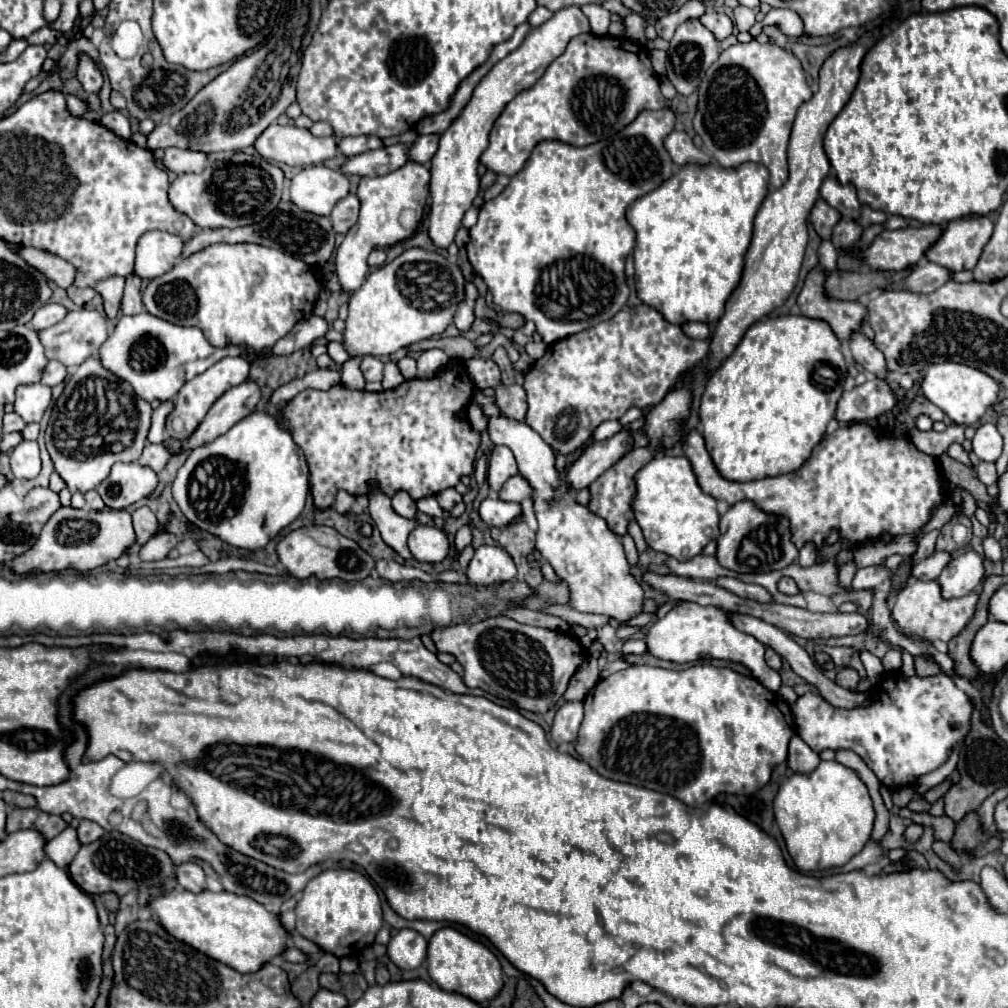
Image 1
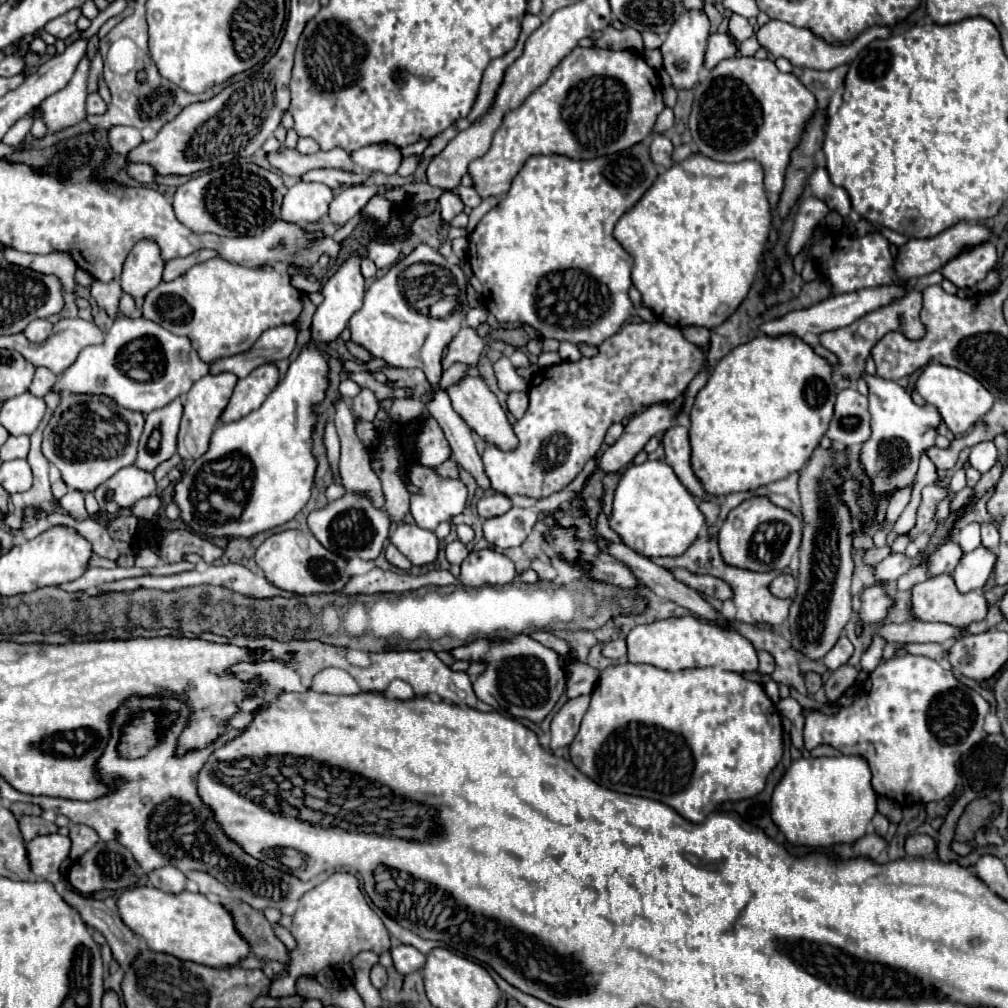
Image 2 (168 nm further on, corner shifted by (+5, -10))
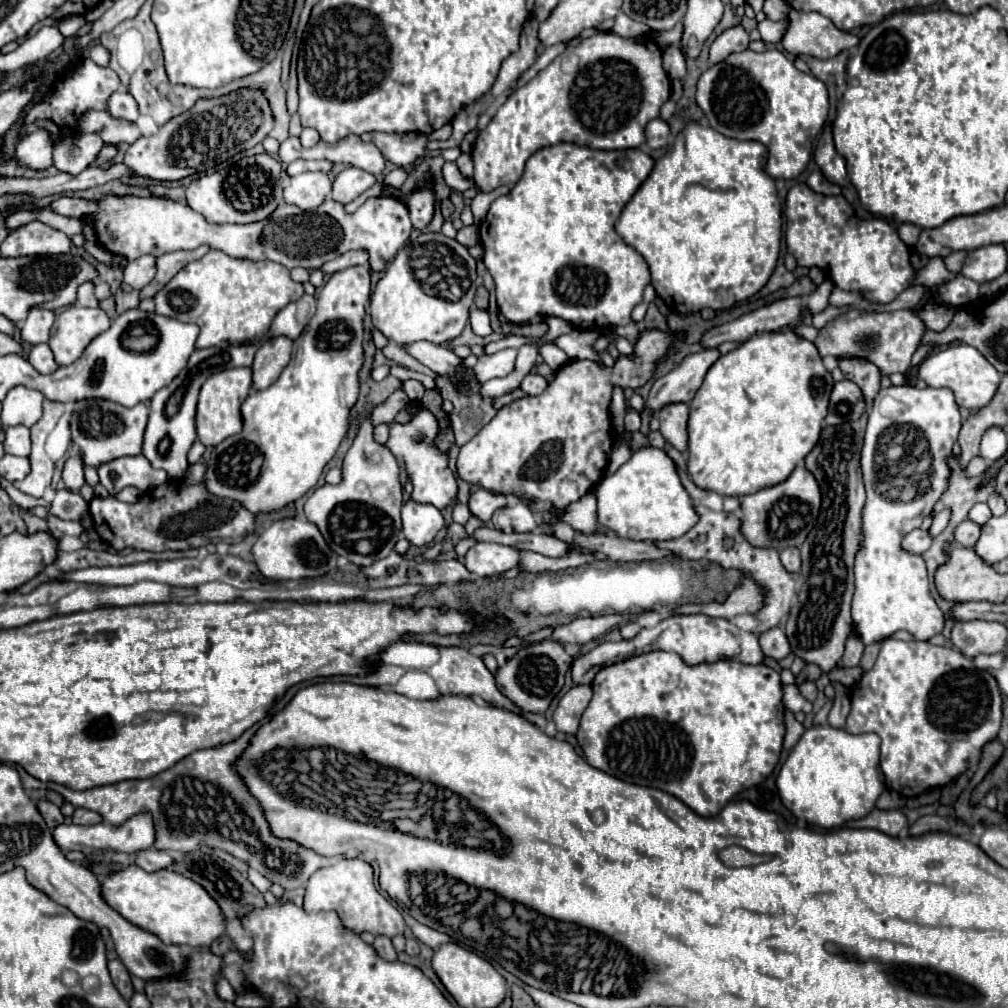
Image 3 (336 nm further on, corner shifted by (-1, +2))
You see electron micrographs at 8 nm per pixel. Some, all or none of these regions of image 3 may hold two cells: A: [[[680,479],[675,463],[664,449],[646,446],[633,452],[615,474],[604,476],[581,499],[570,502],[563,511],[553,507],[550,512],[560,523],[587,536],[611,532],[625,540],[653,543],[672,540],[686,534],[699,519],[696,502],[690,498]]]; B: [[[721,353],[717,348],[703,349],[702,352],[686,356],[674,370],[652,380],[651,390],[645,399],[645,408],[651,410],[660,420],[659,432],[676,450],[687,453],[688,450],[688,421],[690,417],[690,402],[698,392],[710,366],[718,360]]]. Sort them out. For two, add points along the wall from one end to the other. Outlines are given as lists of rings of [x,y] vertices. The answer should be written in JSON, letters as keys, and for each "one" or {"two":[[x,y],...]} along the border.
{"A":{"two":[[599,483],[595,492],[597,521],[606,531]]},"B":{"two":[[689,404],[681,402],[669,403],[655,413]]}}

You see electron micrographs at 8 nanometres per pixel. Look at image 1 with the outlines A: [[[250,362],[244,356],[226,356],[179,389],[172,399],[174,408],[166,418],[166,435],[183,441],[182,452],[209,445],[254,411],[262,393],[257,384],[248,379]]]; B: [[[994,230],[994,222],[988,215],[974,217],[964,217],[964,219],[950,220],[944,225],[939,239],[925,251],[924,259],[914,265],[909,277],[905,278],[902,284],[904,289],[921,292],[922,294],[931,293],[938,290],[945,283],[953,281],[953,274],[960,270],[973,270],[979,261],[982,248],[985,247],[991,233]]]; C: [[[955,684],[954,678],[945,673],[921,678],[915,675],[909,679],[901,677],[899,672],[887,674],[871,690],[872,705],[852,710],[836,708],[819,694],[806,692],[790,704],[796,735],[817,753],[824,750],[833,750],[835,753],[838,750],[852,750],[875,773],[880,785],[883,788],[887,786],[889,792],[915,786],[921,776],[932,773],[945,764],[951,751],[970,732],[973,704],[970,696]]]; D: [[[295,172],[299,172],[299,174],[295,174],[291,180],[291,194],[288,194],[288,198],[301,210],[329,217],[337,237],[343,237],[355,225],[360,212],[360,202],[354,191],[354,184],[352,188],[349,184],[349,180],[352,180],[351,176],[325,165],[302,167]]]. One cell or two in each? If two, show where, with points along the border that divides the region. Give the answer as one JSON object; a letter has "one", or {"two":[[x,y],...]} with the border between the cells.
{"A":{"two":[[248,379],[230,387],[206,411],[202,420],[184,441]]},"B":{"two":[[924,259],[944,265],[955,272]]},"C":"one","D":{"two":[[353,191],[343,197],[332,208],[329,216]]}}

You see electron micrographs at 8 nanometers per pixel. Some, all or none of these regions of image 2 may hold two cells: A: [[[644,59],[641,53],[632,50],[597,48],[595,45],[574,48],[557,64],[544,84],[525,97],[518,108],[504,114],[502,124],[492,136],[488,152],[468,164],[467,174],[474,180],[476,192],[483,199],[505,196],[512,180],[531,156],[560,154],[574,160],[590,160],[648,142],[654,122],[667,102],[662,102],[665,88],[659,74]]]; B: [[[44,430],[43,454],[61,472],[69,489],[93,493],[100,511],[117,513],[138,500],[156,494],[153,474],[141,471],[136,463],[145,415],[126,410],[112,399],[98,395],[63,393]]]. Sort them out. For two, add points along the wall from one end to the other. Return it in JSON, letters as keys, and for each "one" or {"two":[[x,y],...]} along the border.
{"A":"one","B":{"two":[[134,465],[122,467],[103,481],[93,492]]}}

